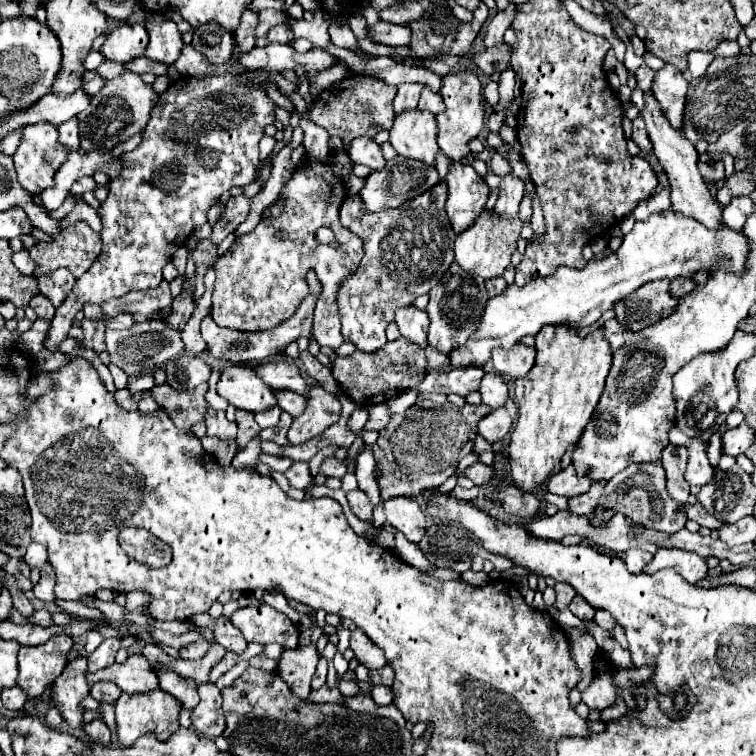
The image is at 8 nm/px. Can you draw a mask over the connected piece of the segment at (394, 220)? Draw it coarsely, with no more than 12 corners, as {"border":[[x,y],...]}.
{"border":[[444,182],[368,214],[340,222],[364,258],[338,290],[342,334],[386,344],[398,308],[450,268]]}

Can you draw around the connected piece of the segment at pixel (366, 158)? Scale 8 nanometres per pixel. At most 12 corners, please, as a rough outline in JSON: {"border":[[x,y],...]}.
{"border":[[370,138],[352,140],[348,158],[372,170],[382,170],[386,160]]}

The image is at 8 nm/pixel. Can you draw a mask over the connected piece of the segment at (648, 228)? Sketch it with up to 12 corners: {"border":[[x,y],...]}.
{"border":[[664,210],[582,270],[512,284],[448,370],[548,324],[590,326],[652,280],[746,272],[750,240]]}

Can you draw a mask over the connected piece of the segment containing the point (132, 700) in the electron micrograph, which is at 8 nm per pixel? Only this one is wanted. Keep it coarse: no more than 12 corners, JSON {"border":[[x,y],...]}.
{"border":[[160,688],[122,692],[118,740],[132,746],[150,730],[168,740],[182,706]]}

